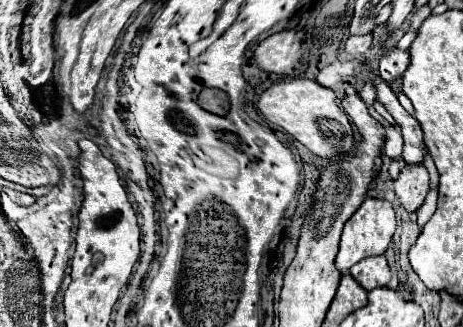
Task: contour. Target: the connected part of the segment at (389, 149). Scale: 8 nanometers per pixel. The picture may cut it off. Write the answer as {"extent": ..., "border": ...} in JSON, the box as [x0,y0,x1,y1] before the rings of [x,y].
{"extent":[370,107,402,157],"border":[[[370,107],[370,113],[372,113],[372,117],[376,119],[376,121],[380,121],[382,123],[382,127],[386,129],[386,139],[384,139],[384,155],[388,155],[388,157],[400,157],[400,153],[402,153],[402,135],[396,131],[396,127],[392,127],[384,117],[380,117],[376,111],[374,111],[374,107]]]}

